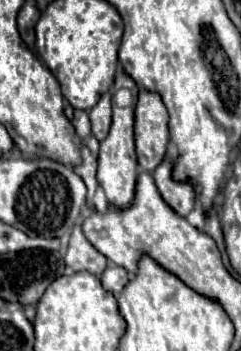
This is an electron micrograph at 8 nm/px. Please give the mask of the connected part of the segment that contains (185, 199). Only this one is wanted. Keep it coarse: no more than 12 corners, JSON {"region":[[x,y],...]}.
{"region":[[167,153],[153,171],[159,193],[181,217],[195,205],[189,181],[173,179],[175,157]]}

